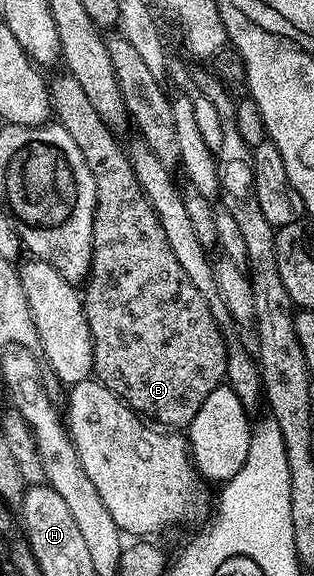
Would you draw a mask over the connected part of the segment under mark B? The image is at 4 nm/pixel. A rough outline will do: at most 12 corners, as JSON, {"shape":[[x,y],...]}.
{"shape":[[73,75],[55,122],[94,177],[92,369],[187,428],[225,382],[210,305]]}

